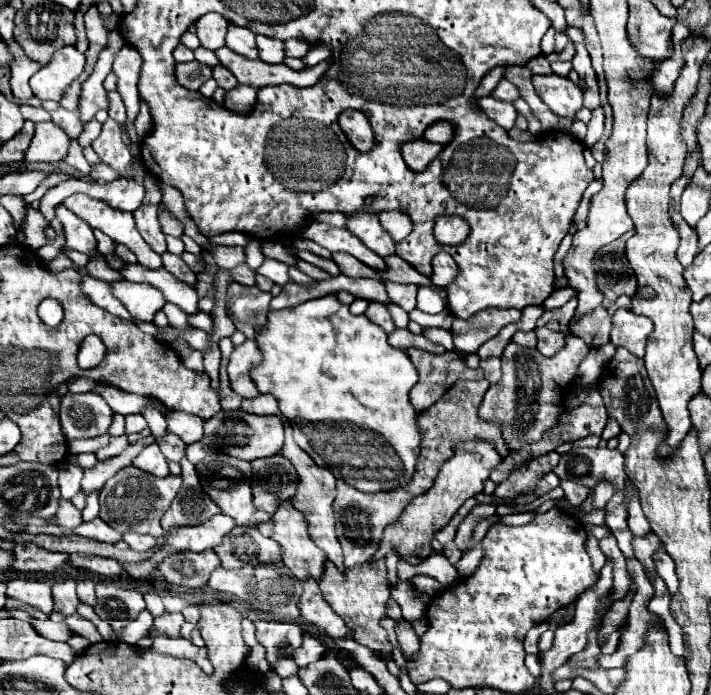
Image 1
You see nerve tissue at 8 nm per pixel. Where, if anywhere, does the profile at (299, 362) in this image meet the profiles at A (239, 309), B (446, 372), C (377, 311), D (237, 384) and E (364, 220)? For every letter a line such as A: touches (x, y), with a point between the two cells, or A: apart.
A: touches (265, 324)
B: touches (414, 384)
C: touches (375, 324)
D: touches (256, 366)
E: apart

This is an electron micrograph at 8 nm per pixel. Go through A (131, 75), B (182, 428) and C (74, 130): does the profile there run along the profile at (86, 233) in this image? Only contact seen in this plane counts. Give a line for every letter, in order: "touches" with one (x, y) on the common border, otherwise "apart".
A: apart
B: apart
C: apart

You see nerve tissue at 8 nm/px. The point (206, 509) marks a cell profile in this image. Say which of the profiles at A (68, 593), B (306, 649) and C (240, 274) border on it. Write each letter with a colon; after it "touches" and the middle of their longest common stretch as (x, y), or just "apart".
A: apart
B: apart
C: apart

